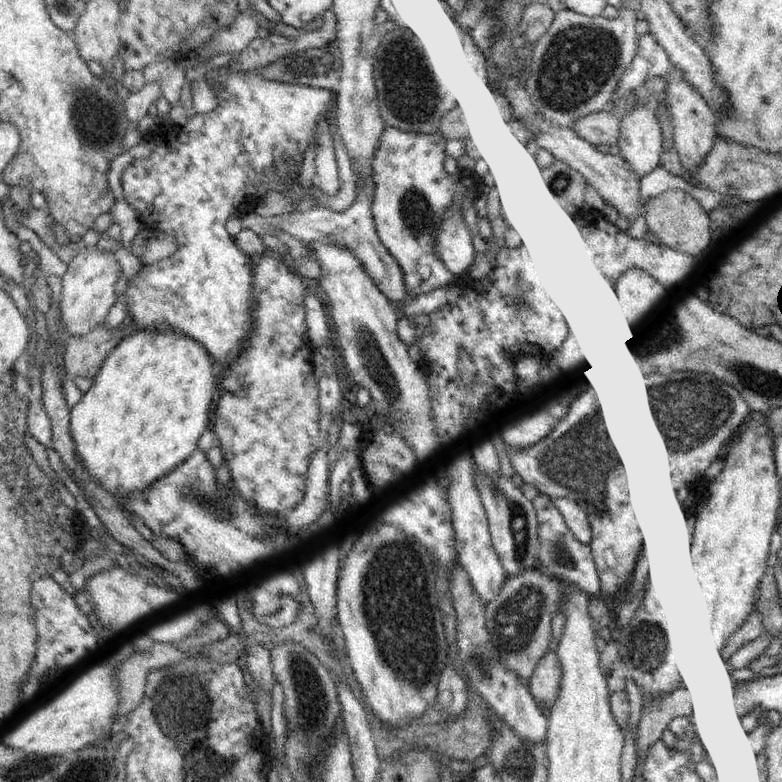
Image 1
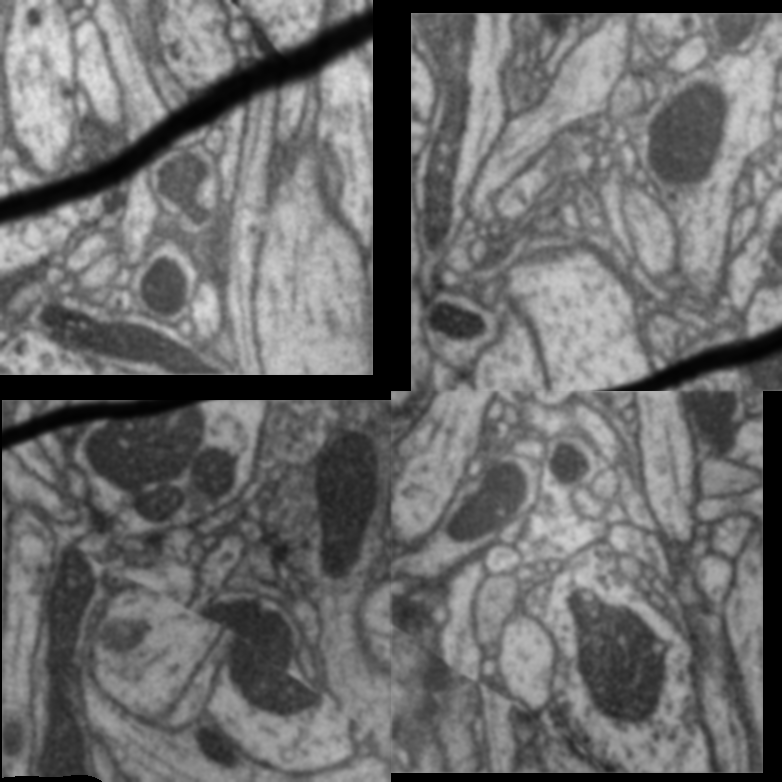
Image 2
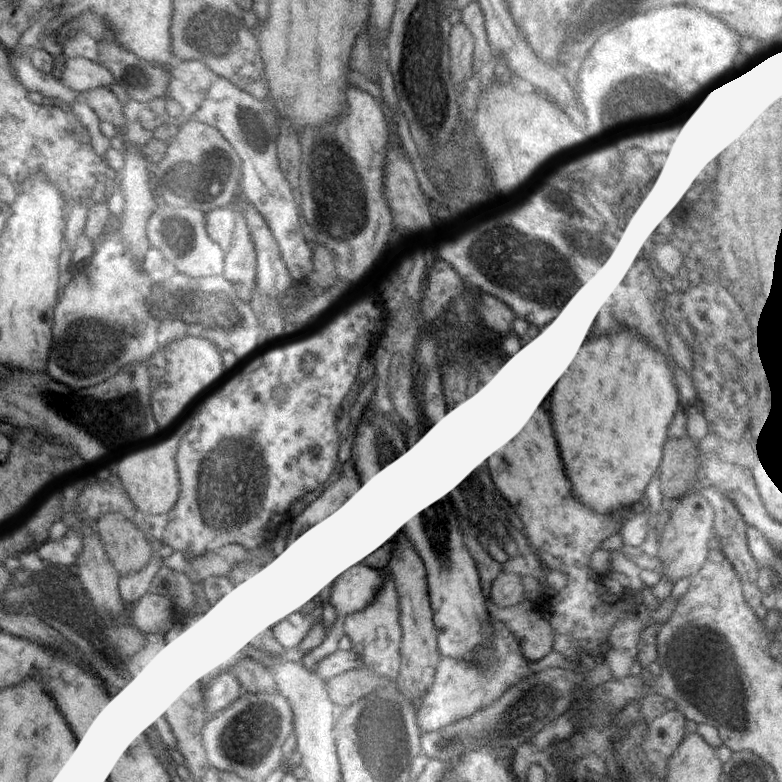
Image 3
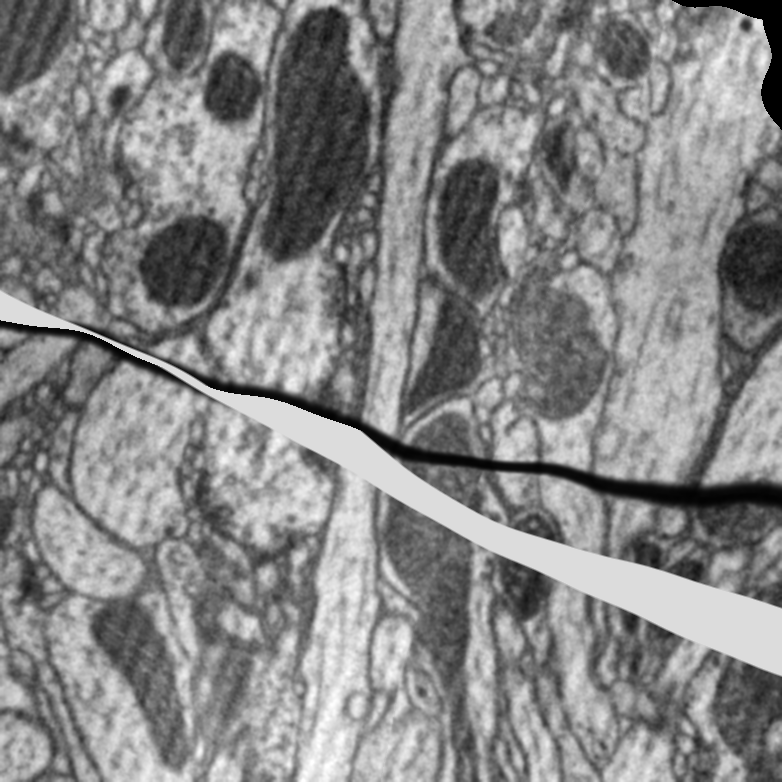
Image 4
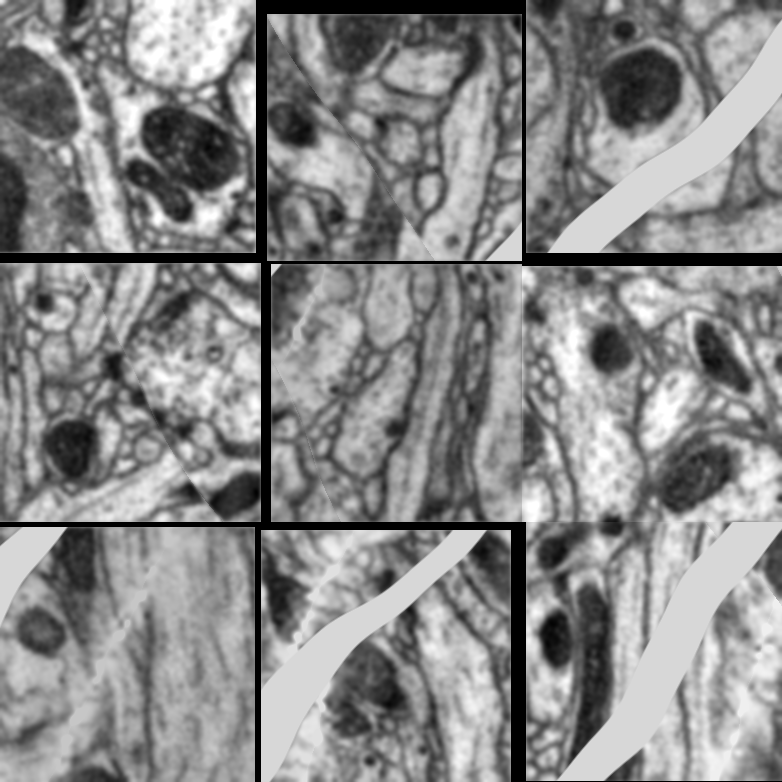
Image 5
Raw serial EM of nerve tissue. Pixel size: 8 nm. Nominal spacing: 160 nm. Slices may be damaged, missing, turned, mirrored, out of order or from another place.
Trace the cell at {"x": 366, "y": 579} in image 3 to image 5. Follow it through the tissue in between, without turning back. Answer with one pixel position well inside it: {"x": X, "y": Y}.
{"x": 429, "y": 186}

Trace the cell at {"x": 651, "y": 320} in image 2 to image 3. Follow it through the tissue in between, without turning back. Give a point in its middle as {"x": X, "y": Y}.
{"x": 679, "y": 472}

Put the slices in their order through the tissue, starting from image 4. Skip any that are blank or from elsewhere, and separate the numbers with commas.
4, 1, 3, 2, 5

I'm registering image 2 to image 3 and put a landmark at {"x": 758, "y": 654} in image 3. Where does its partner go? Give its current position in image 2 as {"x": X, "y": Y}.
{"x": 745, "y": 149}

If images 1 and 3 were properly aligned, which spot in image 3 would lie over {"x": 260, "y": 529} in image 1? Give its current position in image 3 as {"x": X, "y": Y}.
{"x": 485, "y": 239}

